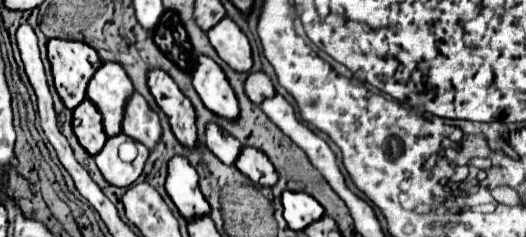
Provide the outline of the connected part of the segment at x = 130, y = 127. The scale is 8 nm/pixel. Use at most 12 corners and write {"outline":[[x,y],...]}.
{"outline":[[137,92],[125,104],[121,128],[149,150],[161,136],[159,116]]}

